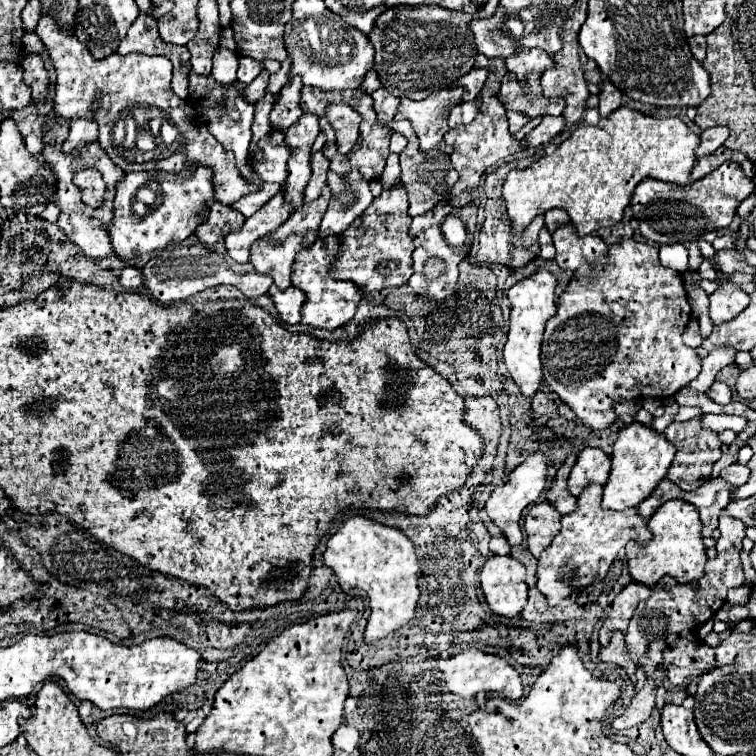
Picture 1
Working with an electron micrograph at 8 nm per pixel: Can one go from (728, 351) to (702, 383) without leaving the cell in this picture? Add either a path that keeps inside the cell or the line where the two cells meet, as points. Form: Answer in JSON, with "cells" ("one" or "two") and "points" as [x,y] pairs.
{"cells":"one","points":[[708,363]]}

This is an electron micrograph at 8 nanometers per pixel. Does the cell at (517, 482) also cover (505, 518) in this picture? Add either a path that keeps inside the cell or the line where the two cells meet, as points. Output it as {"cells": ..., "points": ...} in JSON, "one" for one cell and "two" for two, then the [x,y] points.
{"cells":"one","points":[[510,500]]}

